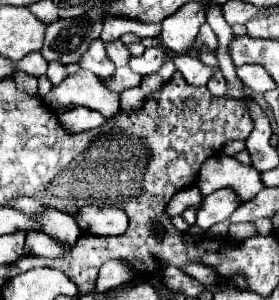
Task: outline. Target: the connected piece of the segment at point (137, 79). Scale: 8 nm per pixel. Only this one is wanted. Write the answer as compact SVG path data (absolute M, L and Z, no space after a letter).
M123 66L123 68L117 68L117 70L113 72L113 78L105 78L105 80L101 80L101 82L105 82L105 86L109 86L109 90L121 92L121 90L125 90L125 88L139 86L139 84L141 84L141 76L135 74L135 72L131 72L127 66Z

